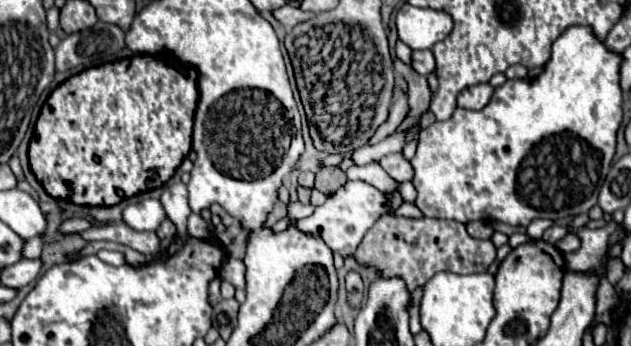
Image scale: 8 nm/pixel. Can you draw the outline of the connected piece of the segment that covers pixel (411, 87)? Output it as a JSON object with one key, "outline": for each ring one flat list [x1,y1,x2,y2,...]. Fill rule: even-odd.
{"outline":[[397,57,394,59,394,69,397,72,401,72,408,84,408,103,410,110,404,120,396,129,397,132,411,130,413,124,419,122,423,112,429,110,432,92,429,89,427,78,417,74,412,67,408,64,401,62]]}

